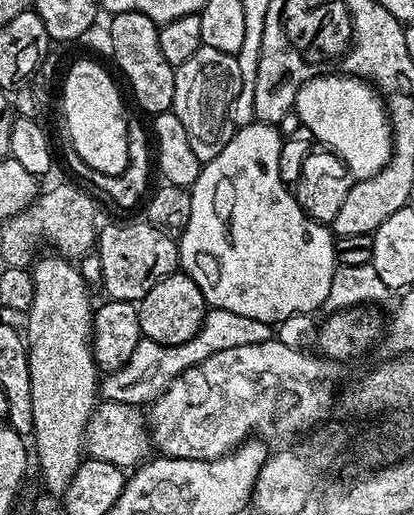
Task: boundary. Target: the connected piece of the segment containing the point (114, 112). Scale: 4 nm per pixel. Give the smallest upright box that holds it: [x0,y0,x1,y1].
[63,58,129,176]

